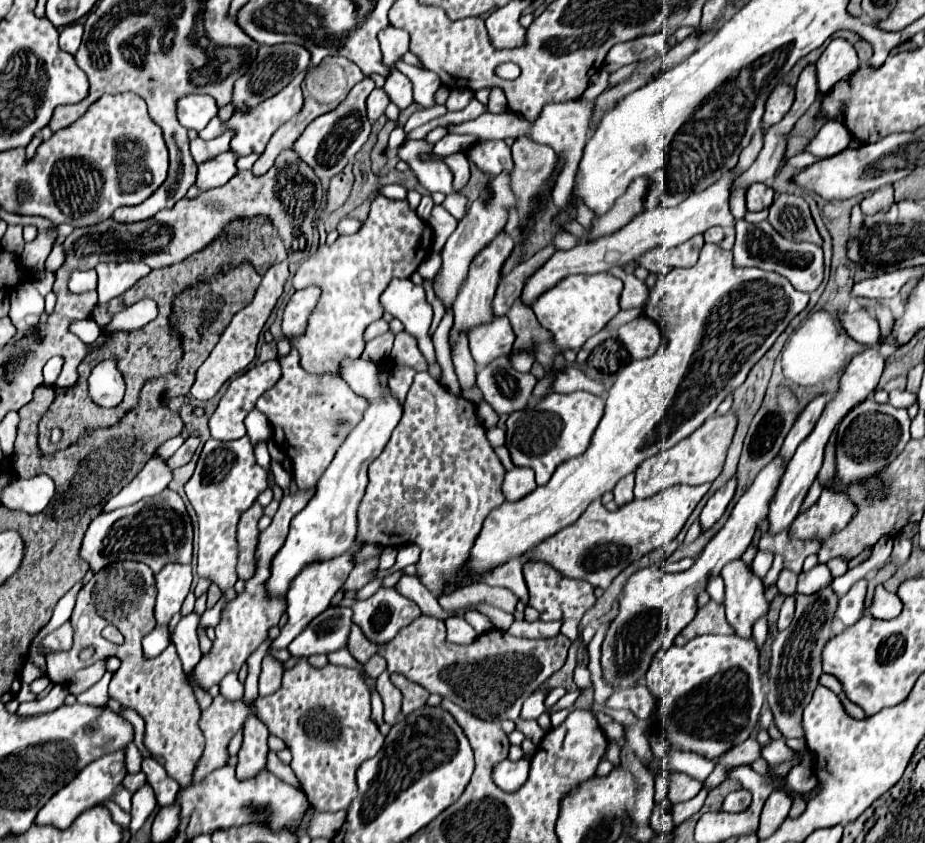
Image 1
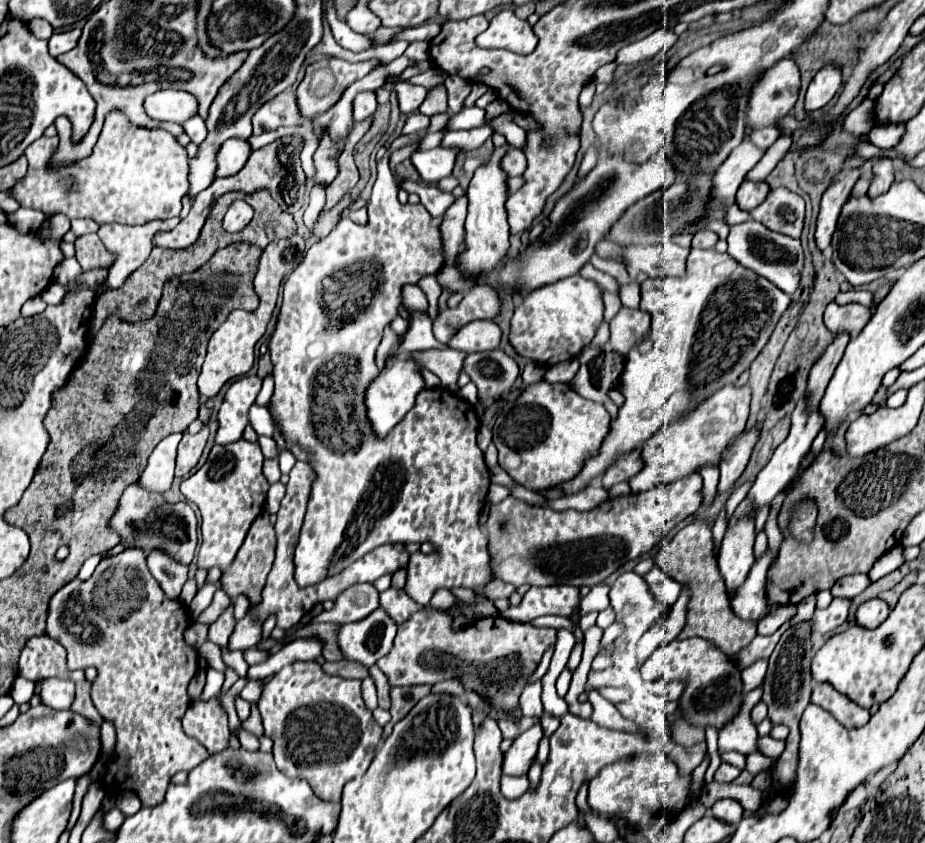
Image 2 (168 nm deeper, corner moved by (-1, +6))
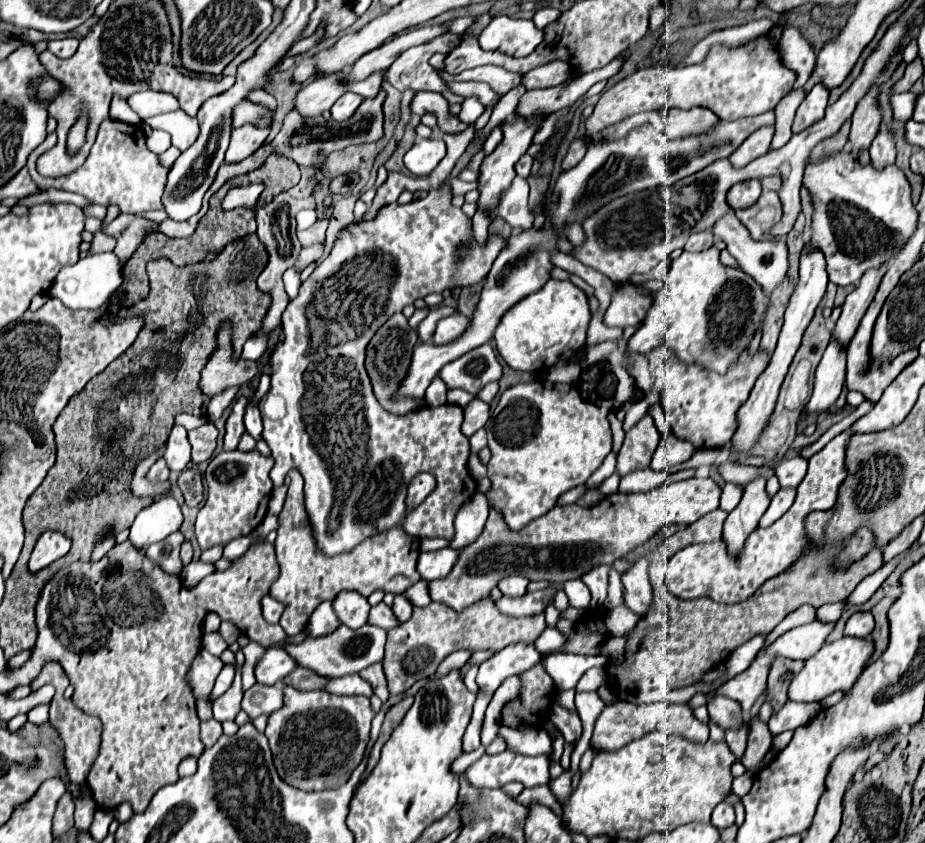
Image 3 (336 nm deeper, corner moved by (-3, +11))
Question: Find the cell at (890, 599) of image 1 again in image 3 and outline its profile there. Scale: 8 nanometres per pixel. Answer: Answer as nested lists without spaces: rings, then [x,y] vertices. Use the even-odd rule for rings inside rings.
[[[856,612],[856,614],[850,616],[850,620],[846,622],[844,636],[868,638],[872,630],[874,630],[874,618],[872,618],[872,614],[870,614],[870,612]]]

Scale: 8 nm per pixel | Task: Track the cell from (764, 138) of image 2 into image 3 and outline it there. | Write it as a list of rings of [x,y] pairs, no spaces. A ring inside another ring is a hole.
[[[800,88],[800,90],[790,92],[788,96],[784,96],[784,100],[780,100],[780,104],[776,106],[776,134],[774,134],[774,140],[770,146],[772,150],[782,148],[792,138],[790,126],[792,126],[796,108],[800,106],[802,100],[804,100],[804,90]]]

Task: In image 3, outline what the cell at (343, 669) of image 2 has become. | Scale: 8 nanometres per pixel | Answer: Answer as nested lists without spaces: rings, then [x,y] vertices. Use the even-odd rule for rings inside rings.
[[[296,666],[294,672],[290,672],[282,680],[282,684],[288,684],[288,686],[292,686],[296,690],[304,690],[304,692],[308,692],[308,690],[320,690],[326,682],[328,680],[322,680],[320,676],[312,676],[312,672],[308,672],[306,668],[300,668],[300,666]]]

